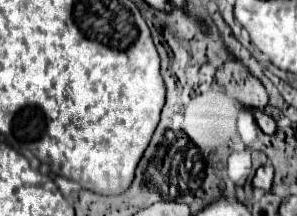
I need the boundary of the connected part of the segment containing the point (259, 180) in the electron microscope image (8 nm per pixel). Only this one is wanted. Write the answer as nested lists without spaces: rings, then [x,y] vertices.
[[[270,163],[258,167],[254,179],[252,179],[252,187],[258,187],[262,191],[270,191],[272,187],[272,177],[274,177],[274,171],[270,169]]]

